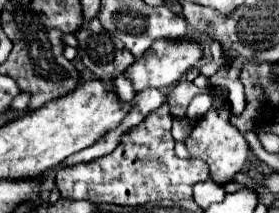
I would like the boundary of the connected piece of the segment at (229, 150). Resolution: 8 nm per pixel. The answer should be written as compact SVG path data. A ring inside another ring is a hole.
M223 105L219 109L209 109L201 119L197 119L197 123L193 125L193 131L185 139L189 155L195 157L195 159L203 159L211 169L211 179L219 185L225 185L225 183L233 181L235 173L239 173L243 169L243 165L249 157L247 141L239 133L239 129L231 125L229 113L231 113L229 105Z

